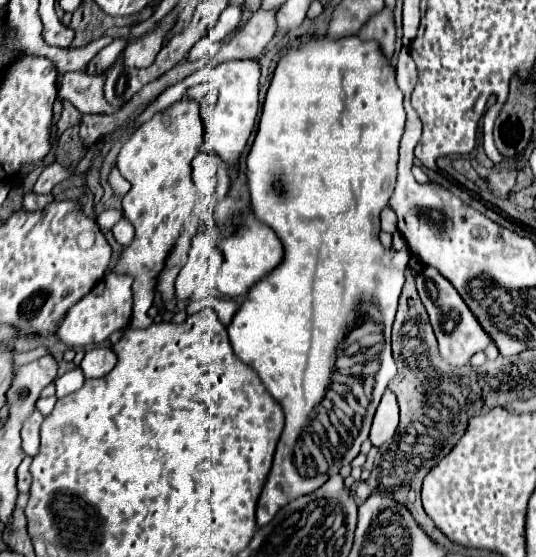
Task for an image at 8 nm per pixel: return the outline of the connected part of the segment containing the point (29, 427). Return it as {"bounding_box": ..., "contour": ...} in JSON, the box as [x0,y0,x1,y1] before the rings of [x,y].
{"bounding_box":[22,411,42,455],"contour":[[[34,411],[28,421],[24,421],[22,427],[22,449],[26,455],[36,455],[38,443],[40,443],[40,423],[42,423],[40,411]]]}

